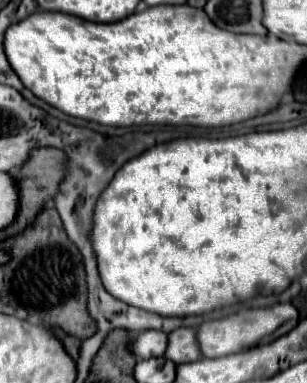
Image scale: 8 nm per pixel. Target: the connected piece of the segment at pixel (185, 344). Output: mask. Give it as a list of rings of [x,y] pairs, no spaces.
[[[178,328],[170,332],[168,336],[168,350],[164,354],[170,358],[174,364],[184,364],[184,362],[196,362],[202,358],[200,346],[198,346],[198,358],[196,358],[196,330],[192,328]]]

